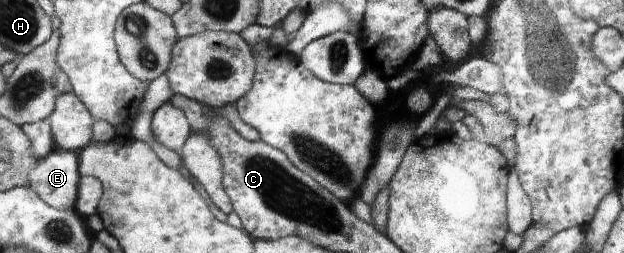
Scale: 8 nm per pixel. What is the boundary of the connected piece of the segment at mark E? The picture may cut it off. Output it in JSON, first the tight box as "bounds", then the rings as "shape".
{"bounds":[31,148,81,209],"shape":[[[57,148],[40,161],[32,173],[31,187],[51,205],[75,209],[81,185],[79,163],[78,152]]]}

